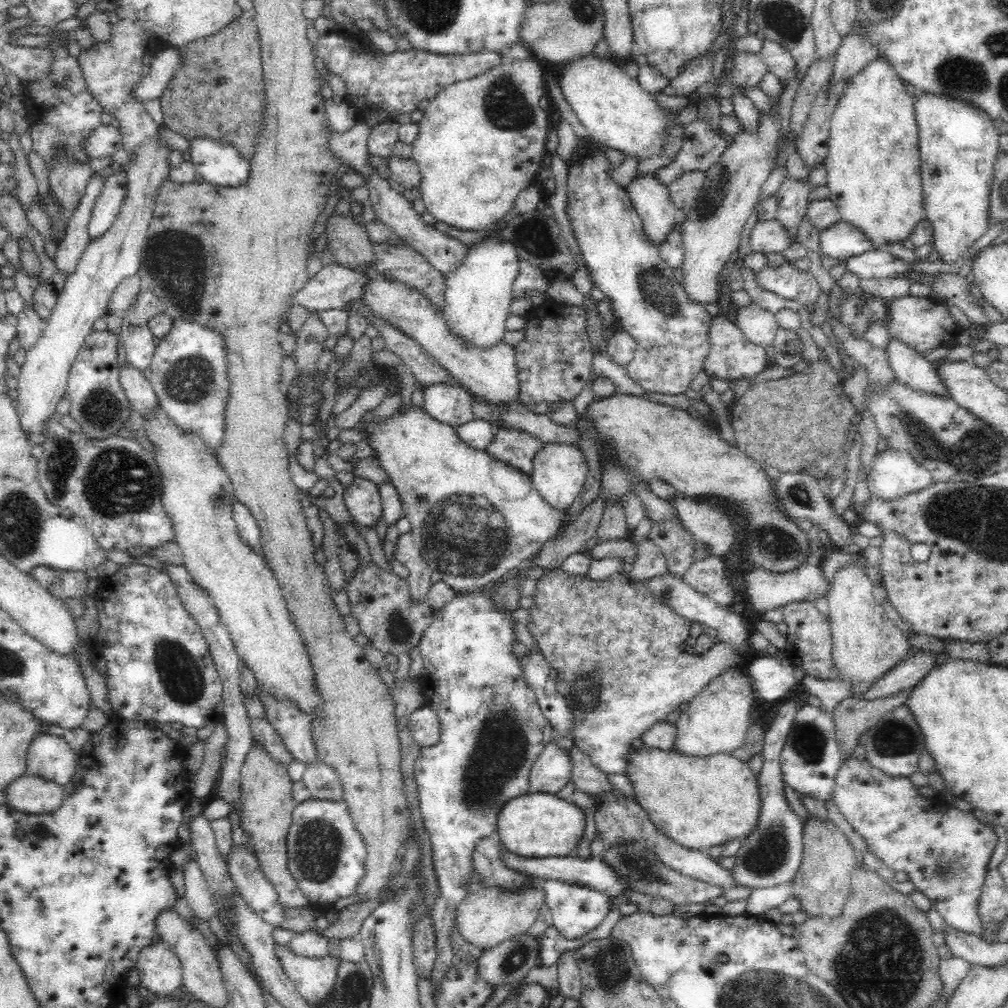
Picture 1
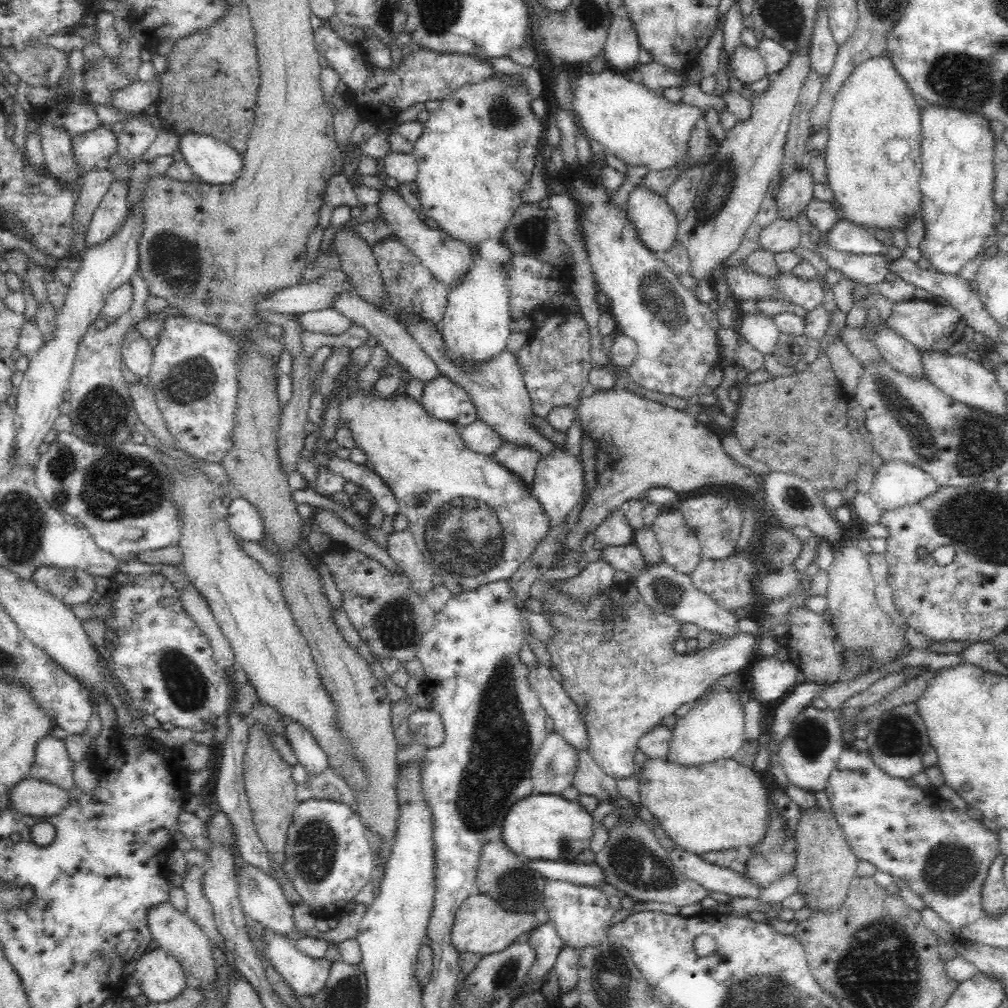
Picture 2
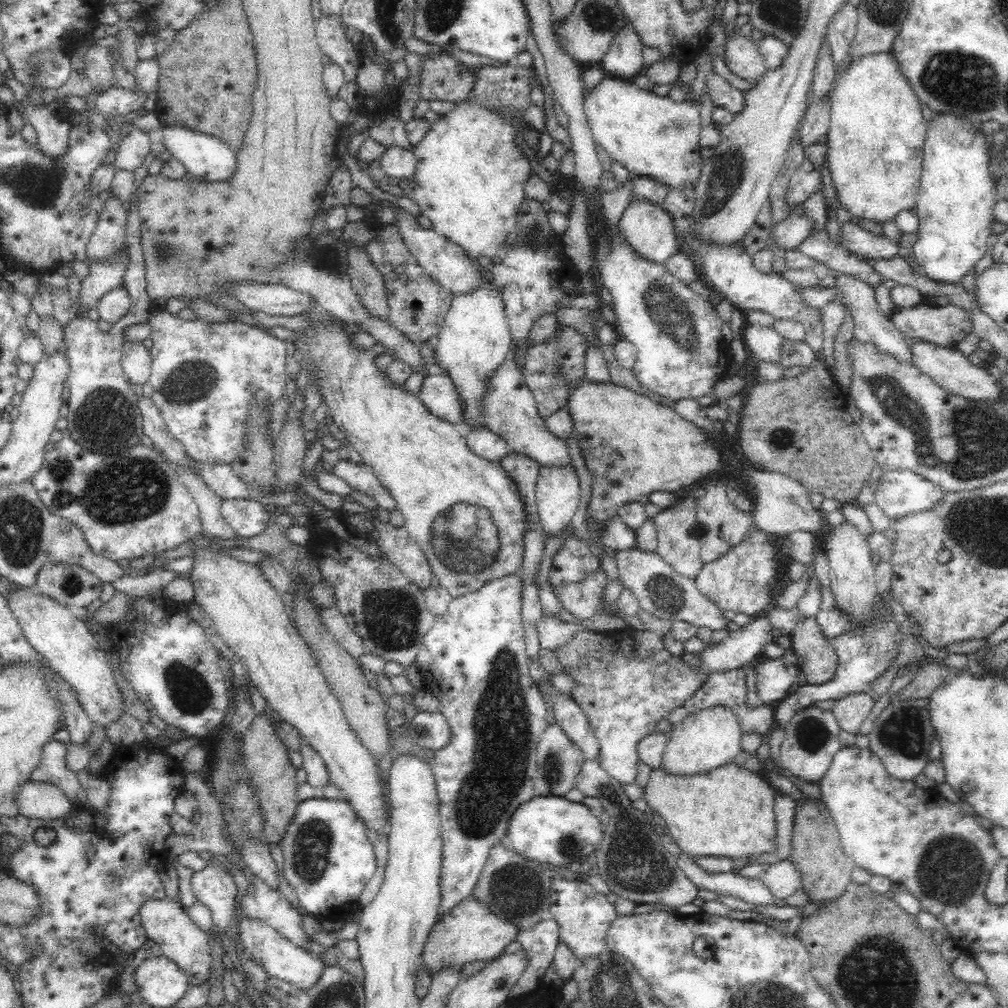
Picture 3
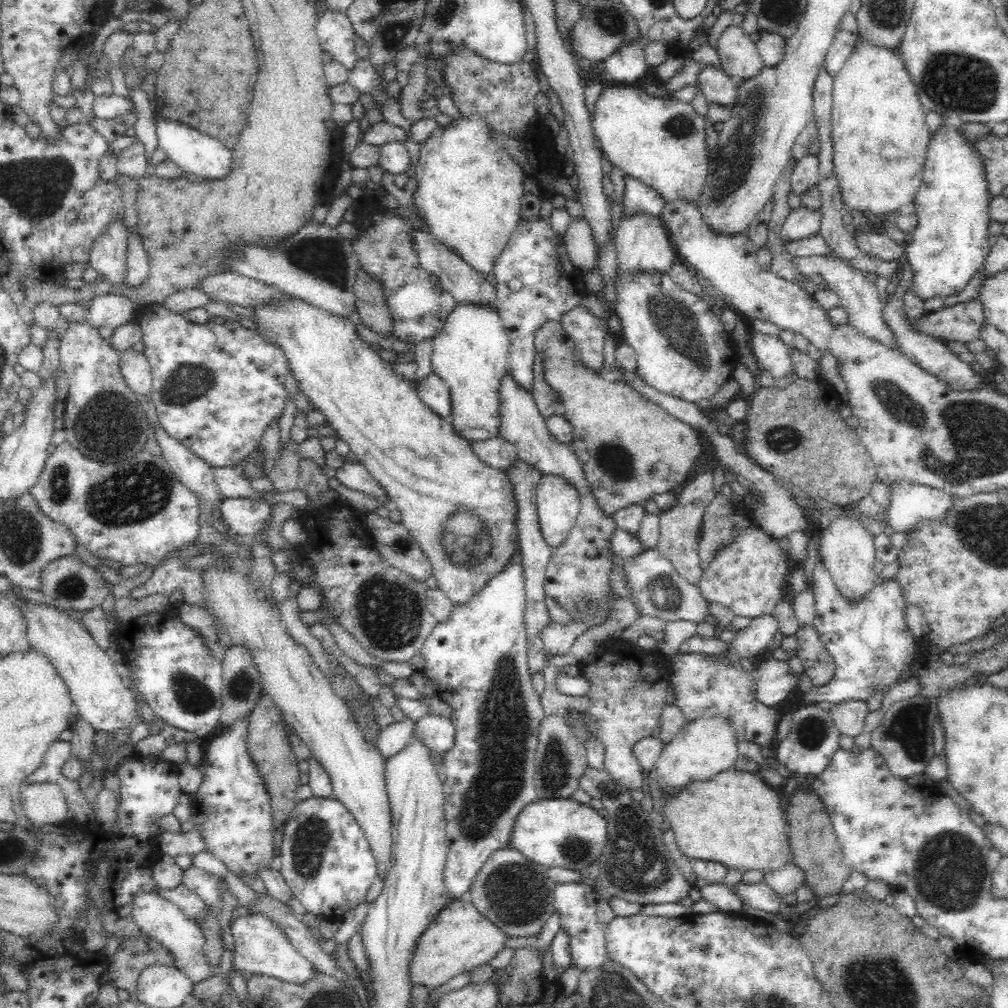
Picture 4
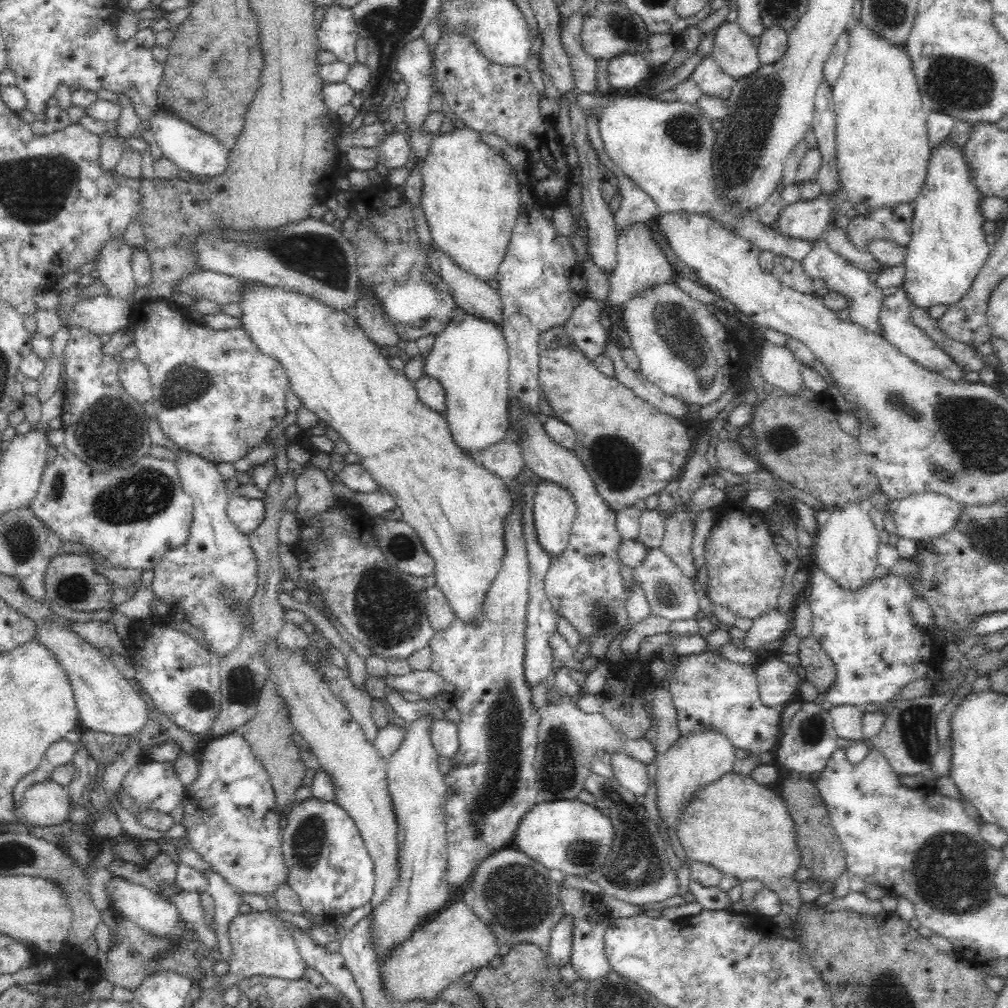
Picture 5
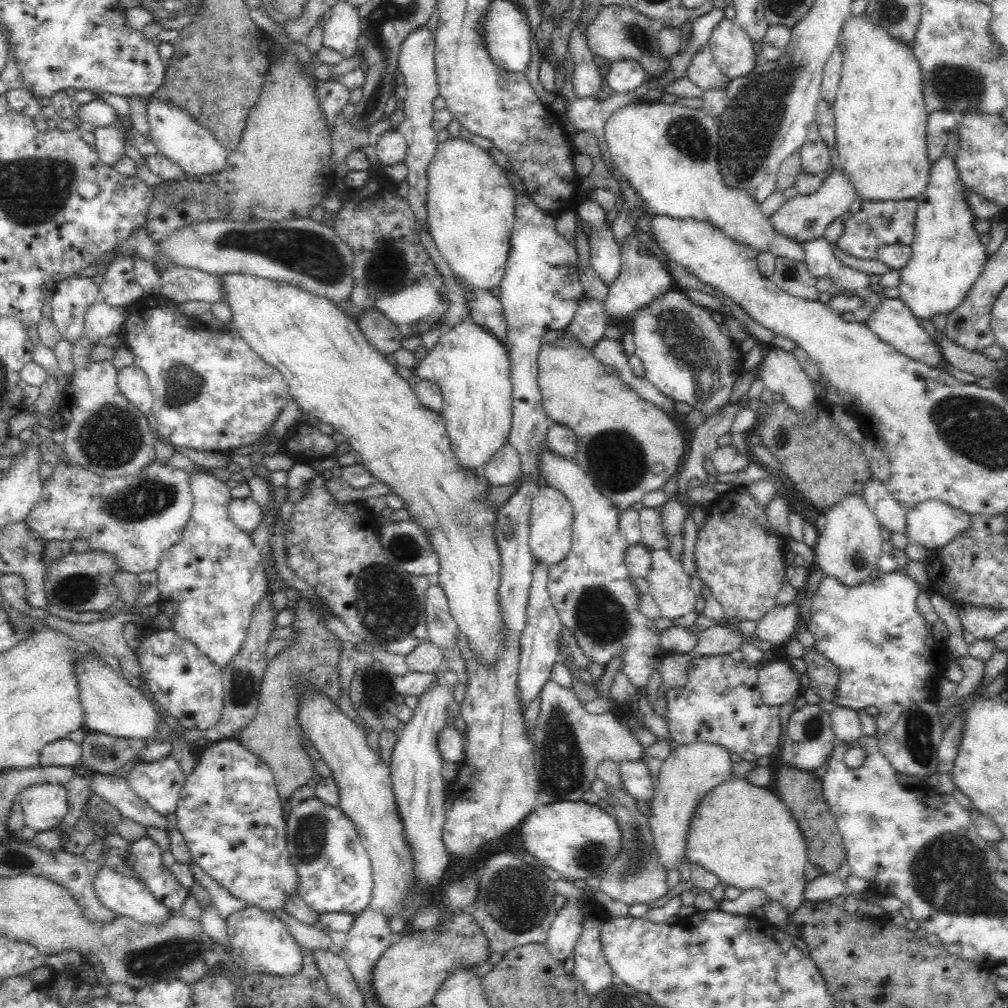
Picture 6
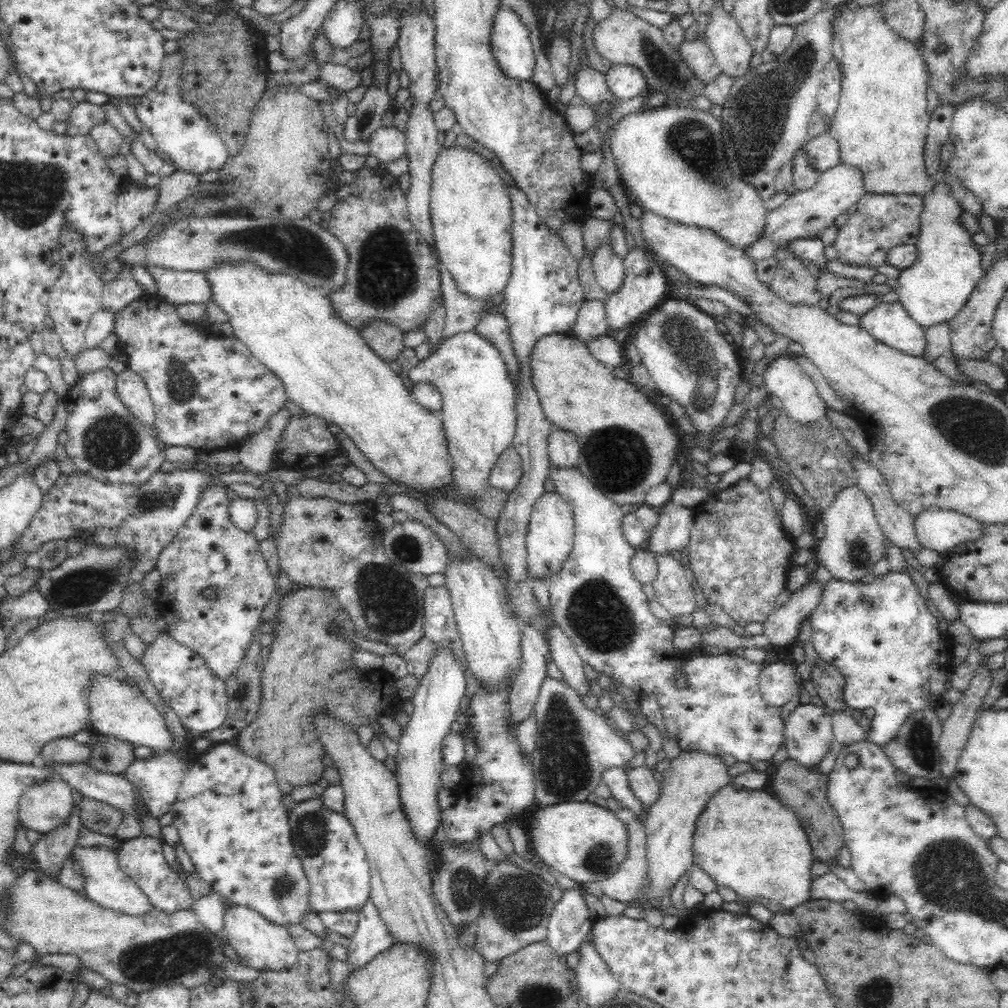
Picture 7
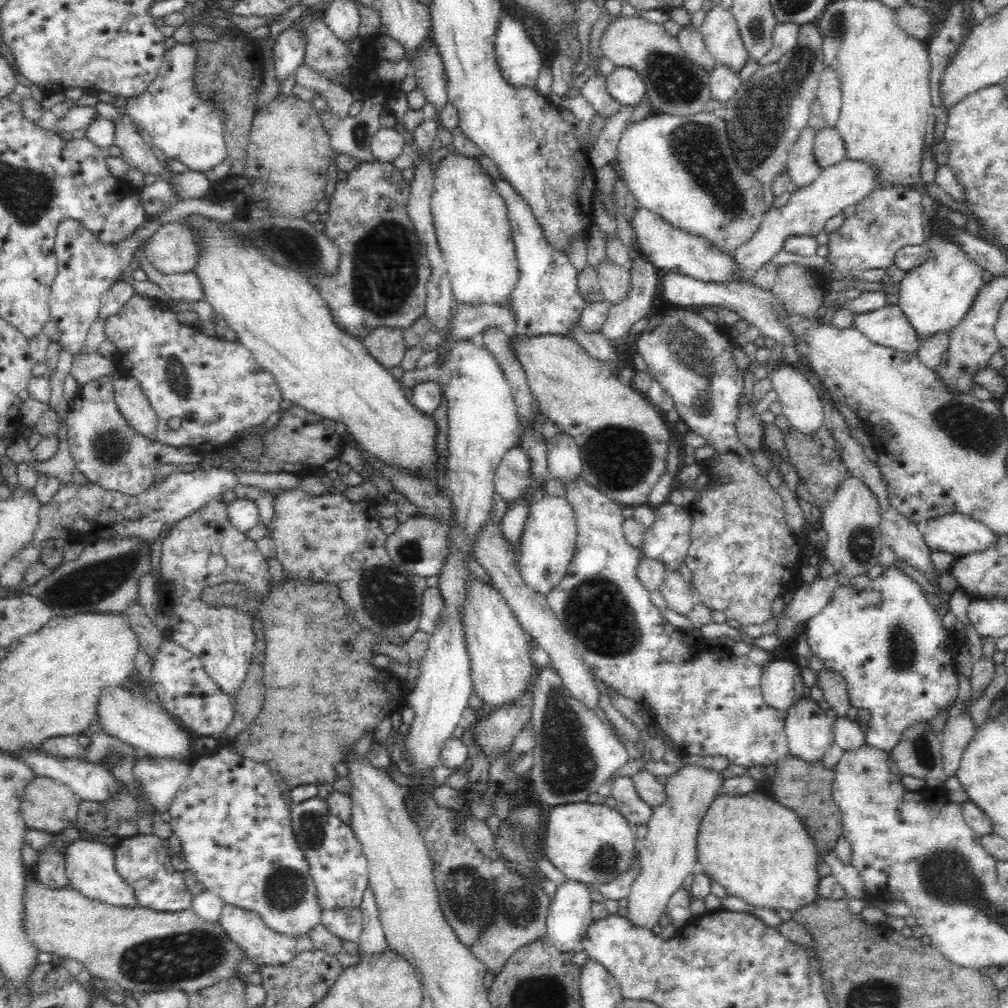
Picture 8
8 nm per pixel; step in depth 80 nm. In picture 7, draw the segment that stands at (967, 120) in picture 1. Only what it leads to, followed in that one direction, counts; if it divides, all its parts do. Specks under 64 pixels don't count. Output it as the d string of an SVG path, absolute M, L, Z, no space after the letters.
M948 167L945 170L941 168L934 188L923 196L920 238L916 245L919 253L912 266L900 271L895 286L898 301L924 332L932 325L948 323L956 317L985 275L980 267L981 254L976 251L973 236L960 225L958 218L962 214L962 207L948 193L946 183L942 182L946 171Z

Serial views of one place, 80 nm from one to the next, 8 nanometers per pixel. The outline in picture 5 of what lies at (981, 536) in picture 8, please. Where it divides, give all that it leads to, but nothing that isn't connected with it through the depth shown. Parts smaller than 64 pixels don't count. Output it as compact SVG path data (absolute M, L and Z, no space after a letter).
M936 493L910 495L895 502L894 523L900 537L922 541L945 535L962 518L962 506Z

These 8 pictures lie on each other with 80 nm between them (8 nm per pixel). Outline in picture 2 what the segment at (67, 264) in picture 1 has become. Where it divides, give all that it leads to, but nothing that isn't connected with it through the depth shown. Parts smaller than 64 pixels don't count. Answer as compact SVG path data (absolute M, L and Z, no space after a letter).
M94 168L82 178L81 191L74 205L74 240L72 257L77 258L78 252L85 250L85 235L93 217L94 211L98 208L99 202L104 198L110 185L114 181L114 175L108 168Z

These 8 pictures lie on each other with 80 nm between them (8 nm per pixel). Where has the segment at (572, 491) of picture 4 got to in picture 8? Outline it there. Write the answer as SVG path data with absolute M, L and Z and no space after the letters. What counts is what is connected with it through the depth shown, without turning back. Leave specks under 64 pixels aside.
M548 495L530 506L528 519L522 528L517 563L523 582L546 597L566 576L576 550L578 522L574 508L566 497Z

